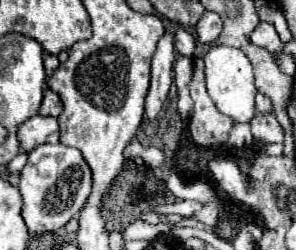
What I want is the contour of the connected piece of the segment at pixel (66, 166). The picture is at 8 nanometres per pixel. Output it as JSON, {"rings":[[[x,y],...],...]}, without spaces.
{"rings":[[[42,144],[28,154],[18,190],[22,194],[22,218],[26,228],[36,234],[58,232],[86,204],[92,192],[92,170],[80,150],[64,144]]]}

